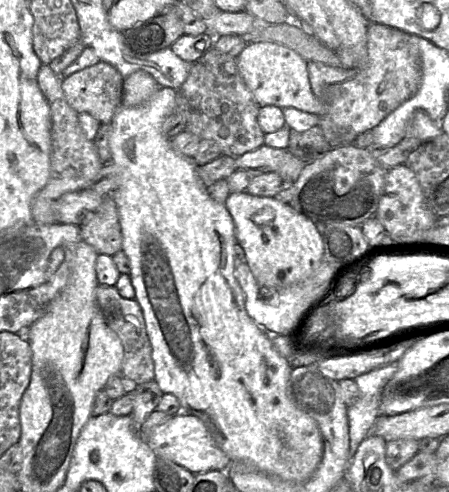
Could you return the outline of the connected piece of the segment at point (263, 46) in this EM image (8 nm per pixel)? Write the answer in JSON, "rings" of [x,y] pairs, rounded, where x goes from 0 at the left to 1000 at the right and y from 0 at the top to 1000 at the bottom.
{"rings":[[[559,85],[526,118],[532,148],[579,215],[653,217],[704,234],[726,232],[724,215],[695,187],[684,124],[650,100],[610,85]]]}

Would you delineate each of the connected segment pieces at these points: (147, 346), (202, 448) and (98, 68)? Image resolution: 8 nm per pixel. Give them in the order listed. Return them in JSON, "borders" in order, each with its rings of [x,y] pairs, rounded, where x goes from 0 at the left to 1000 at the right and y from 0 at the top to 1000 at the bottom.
{"borders":[[[[218,579],[214,587],[216,620],[227,634],[238,661],[263,681],[272,695],[276,722],[267,760],[305,780],[345,770],[343,736],[336,697],[327,679],[323,648],[307,614],[301,608],[272,604],[256,581]]],[[[396,839],[374,856],[347,868],[327,888],[318,890],[350,931],[379,935],[432,965],[468,955],[501,957],[514,941],[512,931],[486,909],[461,866],[437,843]]],[[[218,124],[214,130],[138,157],[138,183],[147,205],[171,228],[192,228],[225,252],[245,250],[261,222],[269,217],[276,159],[243,128]]]]}

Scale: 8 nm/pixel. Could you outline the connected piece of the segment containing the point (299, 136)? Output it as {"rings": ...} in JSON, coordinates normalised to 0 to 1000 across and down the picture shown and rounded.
{"rings":[[[706,254],[679,266],[646,262],[639,303],[684,333],[722,317],[737,297]]]}

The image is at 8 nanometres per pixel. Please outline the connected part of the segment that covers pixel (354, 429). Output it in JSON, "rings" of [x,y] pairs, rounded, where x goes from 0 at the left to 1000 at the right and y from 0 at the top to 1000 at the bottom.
{"rings":[[[878,736],[811,758],[788,770],[800,789],[800,805],[773,829],[780,935],[802,898],[826,882],[833,860],[846,843],[844,821],[851,793],[884,752],[886,738]]]}

